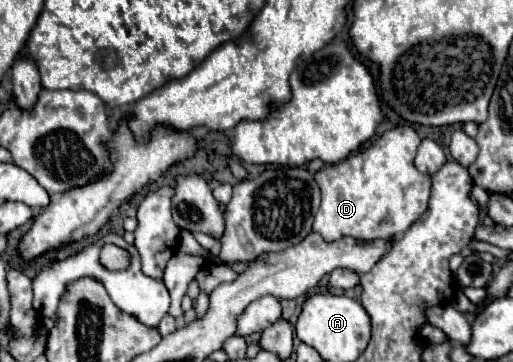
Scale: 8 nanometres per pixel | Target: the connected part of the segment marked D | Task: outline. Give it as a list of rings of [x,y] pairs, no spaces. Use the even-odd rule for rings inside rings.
[[[397,126],[367,148],[353,152],[339,164],[325,166],[315,174],[321,188],[321,206],[313,222],[313,230],[323,236],[325,242],[335,242],[343,236],[357,240],[395,238],[405,234],[409,226],[427,210],[431,176],[415,168],[413,160],[421,138],[411,126]]]

